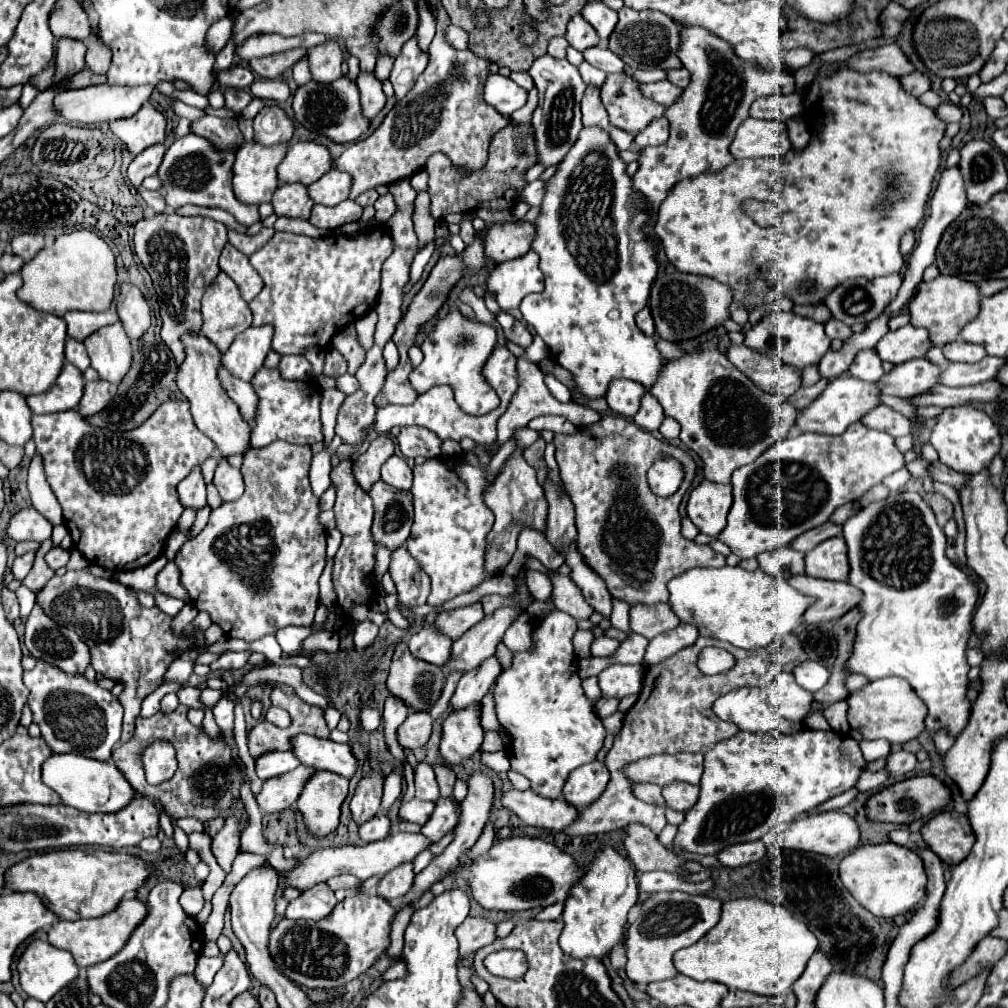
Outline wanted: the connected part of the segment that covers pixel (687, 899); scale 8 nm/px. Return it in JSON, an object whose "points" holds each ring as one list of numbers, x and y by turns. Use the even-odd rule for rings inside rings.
{"points":[[657,892,641,906,641,914,627,932,627,978,637,984,669,980,677,974,673,954,701,940,721,918,721,900,685,892]]}

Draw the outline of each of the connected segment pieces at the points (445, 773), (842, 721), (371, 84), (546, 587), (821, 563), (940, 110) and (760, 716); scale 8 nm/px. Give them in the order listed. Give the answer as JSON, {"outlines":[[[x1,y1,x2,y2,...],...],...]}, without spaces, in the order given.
{"outlines":[[[435,764,433,766,439,788,441,788,441,796,445,798,453,798,453,784,455,784,455,774,447,764]],[[839,700,831,706,825,708,825,718,831,726,831,730,837,730,839,734,849,732,849,722,847,722,847,700]],[[361,72,357,76,357,86,361,92,361,106,369,120,373,120,385,106,385,92,381,82,375,78,375,72]],[[523,568,525,574,527,574,527,586,529,586,529,592,535,600,547,600,551,596,551,590,553,590,553,584,549,580,547,574,541,574,537,570,531,570,531,568]],[[835,536,831,540,823,540,813,550,809,550,805,554,805,572,813,578,845,582,849,576,845,540,841,540,841,536]],[[949,102,939,104,939,106,935,108,935,112,937,112,939,120,943,120,945,124,949,124,949,122,959,122,959,120,961,120,961,108,955,106,955,104,949,104]],[[741,686,721,696,713,704,713,712,721,720,729,720,739,726,743,732,783,732,793,734,803,728,801,724,793,724,789,720,781,720,781,716,773,714,765,702,759,698,759,688]]]}

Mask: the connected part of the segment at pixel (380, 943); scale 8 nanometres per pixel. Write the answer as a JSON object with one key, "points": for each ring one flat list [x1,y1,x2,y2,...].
{"points":[[351,894,323,920,283,918,271,930,269,950,277,968,307,988,337,988,367,972,387,952,395,908,381,896]]}

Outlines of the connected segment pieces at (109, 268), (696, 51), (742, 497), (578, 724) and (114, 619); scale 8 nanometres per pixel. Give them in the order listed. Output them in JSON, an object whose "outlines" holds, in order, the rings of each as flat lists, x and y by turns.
{"outlines":[[[83,228,59,236,51,248,43,248,31,262,25,264,21,276,25,284,21,292,17,292,17,296,31,308,61,318,65,312,71,310,81,312,109,310,115,296,117,264,115,254,107,246,107,242,99,238,95,232]],[[681,28,681,62,691,72,693,80,683,90,681,100,667,108,665,116,671,122,671,136,661,146,645,146,639,150,639,170,633,176,633,190,645,200,649,220,641,226,647,240,657,250,655,222,661,202,669,190,683,178,693,178,703,172,717,174,735,158,729,152,733,136,743,120,749,118,749,106,757,96,771,96,789,88,789,76,775,72,757,72,751,64,745,64,727,42,705,32,705,28]],[[851,424,841,436,813,436,809,432,785,438,771,448,767,448,753,464,741,466,733,472,733,506,727,516,727,526,721,530,717,540,725,542,733,554,739,558,755,558,765,550,775,550,787,546,789,540,797,538,809,528,821,526,829,516,843,504,857,500,871,486,881,484,881,480,895,470,905,466,903,454,897,450,893,436,887,432,865,428,863,424]],[[553,610,541,622,531,630,531,650,515,652,511,668,497,676,493,698,497,718,513,738,511,750,507,750,511,770,529,778,535,794,559,798,569,772,597,758,607,732,593,712,593,704,587,700,581,678,577,676,571,642,577,632,577,620,561,610]],[[79,570,79,572,67,572,65,576,53,576,39,592,35,592,37,596,37,604,43,608,43,612,55,620,61,626,69,626,73,628,81,640,85,640,85,644,91,650,91,666,95,668,95,672,125,684,125,690,119,696,121,706,125,708,125,718,123,718,123,736,121,742,129,740,129,736,133,734,135,728,135,718,139,716,141,710,141,702,143,698,153,692,157,686,161,686,163,676,169,668,169,664,179,656,175,650,183,648,187,644,193,644,193,640,189,636,185,638,175,638,171,632,171,616,167,616,165,612,161,612,157,606,155,608,143,608,137,602,137,596,131,588,115,582,115,580,105,580,105,578,97,578,93,576,89,570]]]}

